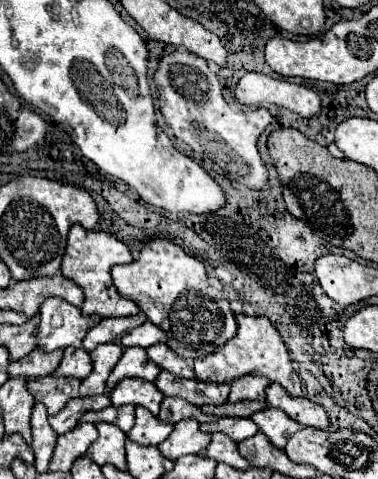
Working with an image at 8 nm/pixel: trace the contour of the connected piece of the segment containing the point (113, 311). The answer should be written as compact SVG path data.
M73 225L67 239L67 249L61 263L61 273L69 279L73 279L85 293L85 303L81 307L83 315L101 315L101 317L129 317L137 315L139 307L117 293L113 281L111 281L111 267L117 263L131 263L131 251L123 241L117 237L103 233L103 231L87 231L81 225Z

